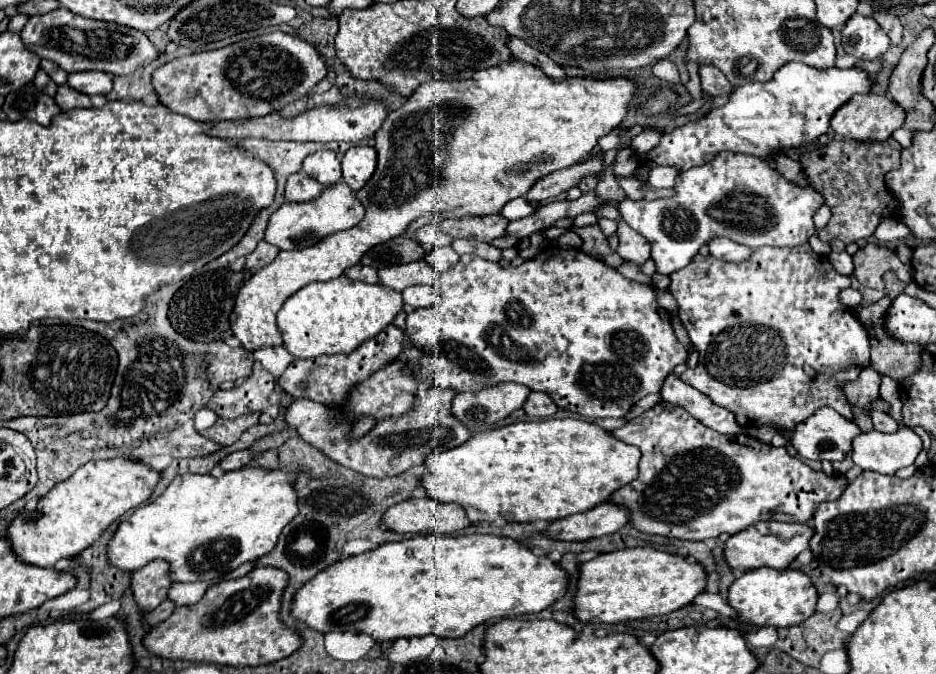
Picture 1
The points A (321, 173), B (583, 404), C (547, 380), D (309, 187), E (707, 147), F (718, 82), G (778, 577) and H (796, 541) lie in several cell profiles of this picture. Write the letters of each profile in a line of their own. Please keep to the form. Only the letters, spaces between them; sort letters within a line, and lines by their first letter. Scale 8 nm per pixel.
A
B C
D
E
F
G
H

